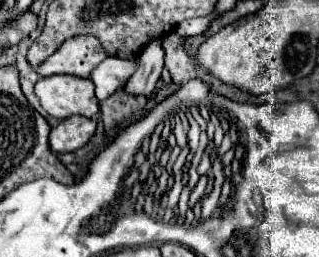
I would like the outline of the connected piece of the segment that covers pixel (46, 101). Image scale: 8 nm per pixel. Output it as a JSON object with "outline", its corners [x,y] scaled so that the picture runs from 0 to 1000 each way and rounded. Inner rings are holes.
{"outline":[[[229,292],[129,300],[110,331],[110,362],[129,416],[172,463],[210,463],[223,447],[298,455],[310,440],[310,393],[279,307]]]}

